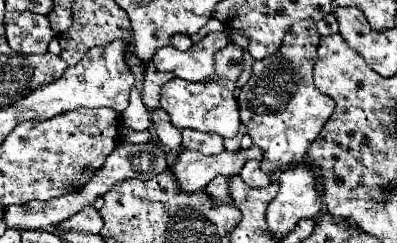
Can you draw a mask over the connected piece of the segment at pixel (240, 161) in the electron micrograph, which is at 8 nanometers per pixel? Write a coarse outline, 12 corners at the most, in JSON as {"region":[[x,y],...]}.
{"region":[[252,146],[204,156],[184,150],[170,166],[180,192],[204,190],[216,176],[234,176],[248,160]]}

